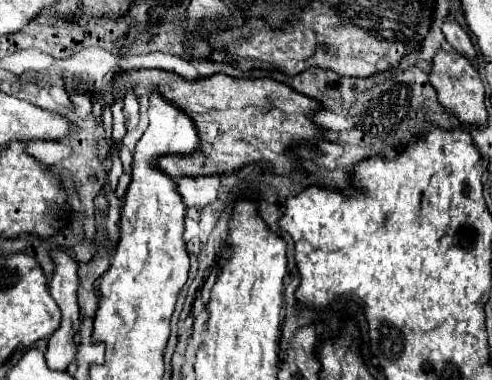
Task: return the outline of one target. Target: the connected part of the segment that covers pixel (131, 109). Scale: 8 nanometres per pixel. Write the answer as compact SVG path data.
M127 92L127 96L125 96L125 108L123 110L129 116L127 130L133 130L137 126L137 122L139 122L139 102L137 102L137 98L135 98L133 92Z

